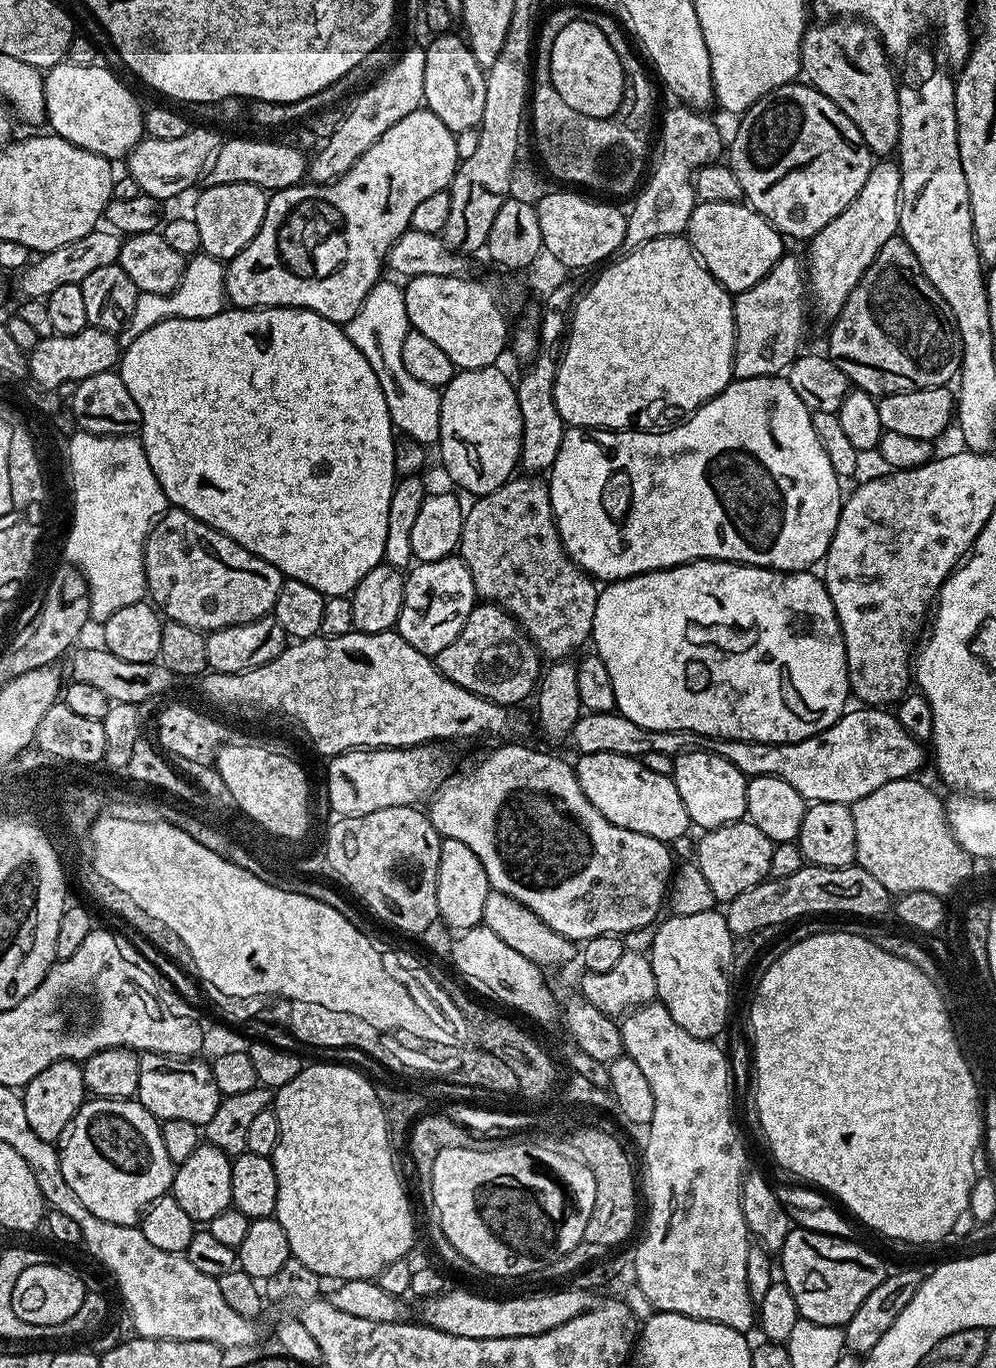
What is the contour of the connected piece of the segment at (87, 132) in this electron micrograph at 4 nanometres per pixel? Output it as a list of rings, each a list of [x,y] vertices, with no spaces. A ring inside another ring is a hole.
[[[67,62],[47,69],[44,76],[46,124],[55,135],[79,148],[119,162],[145,139],[144,113],[136,96],[108,68],[99,63],[74,66]]]

